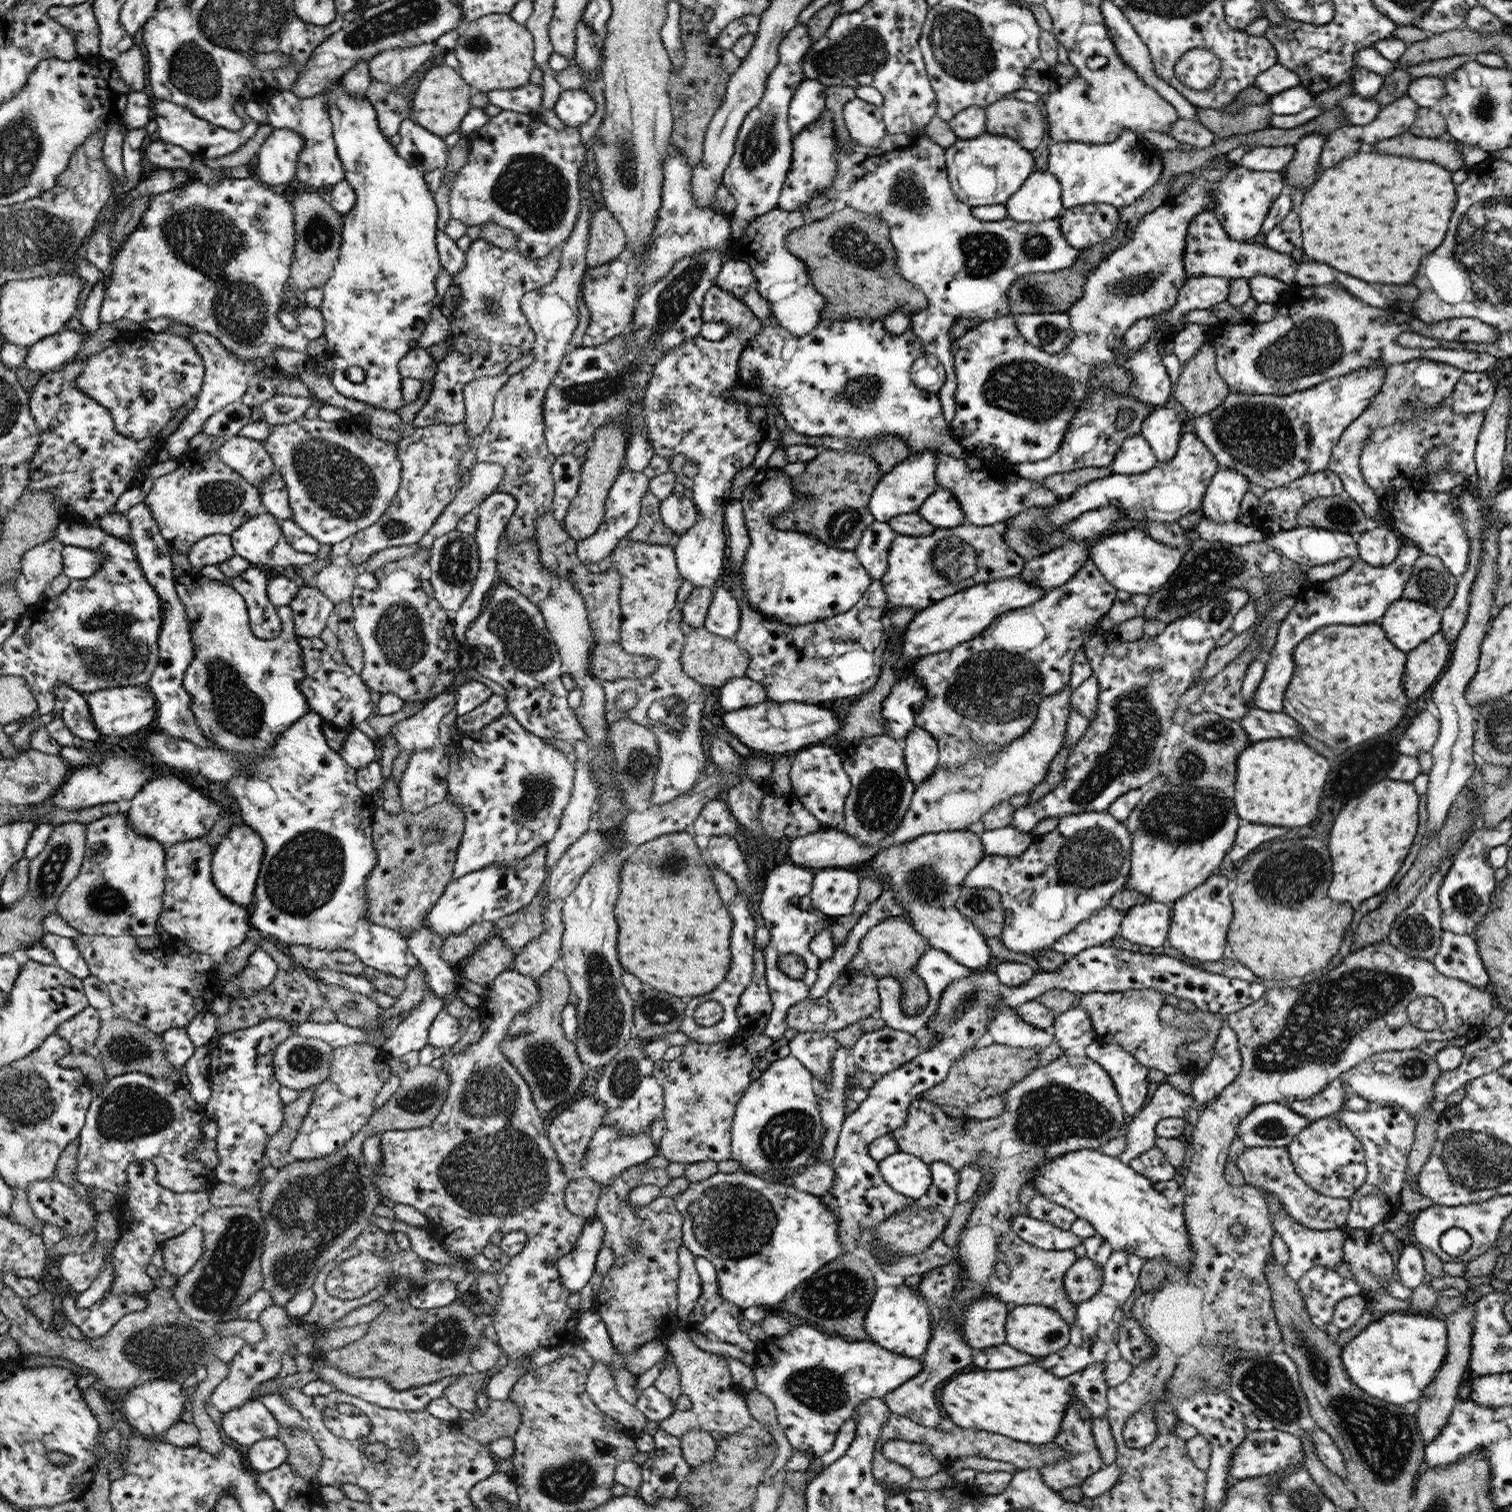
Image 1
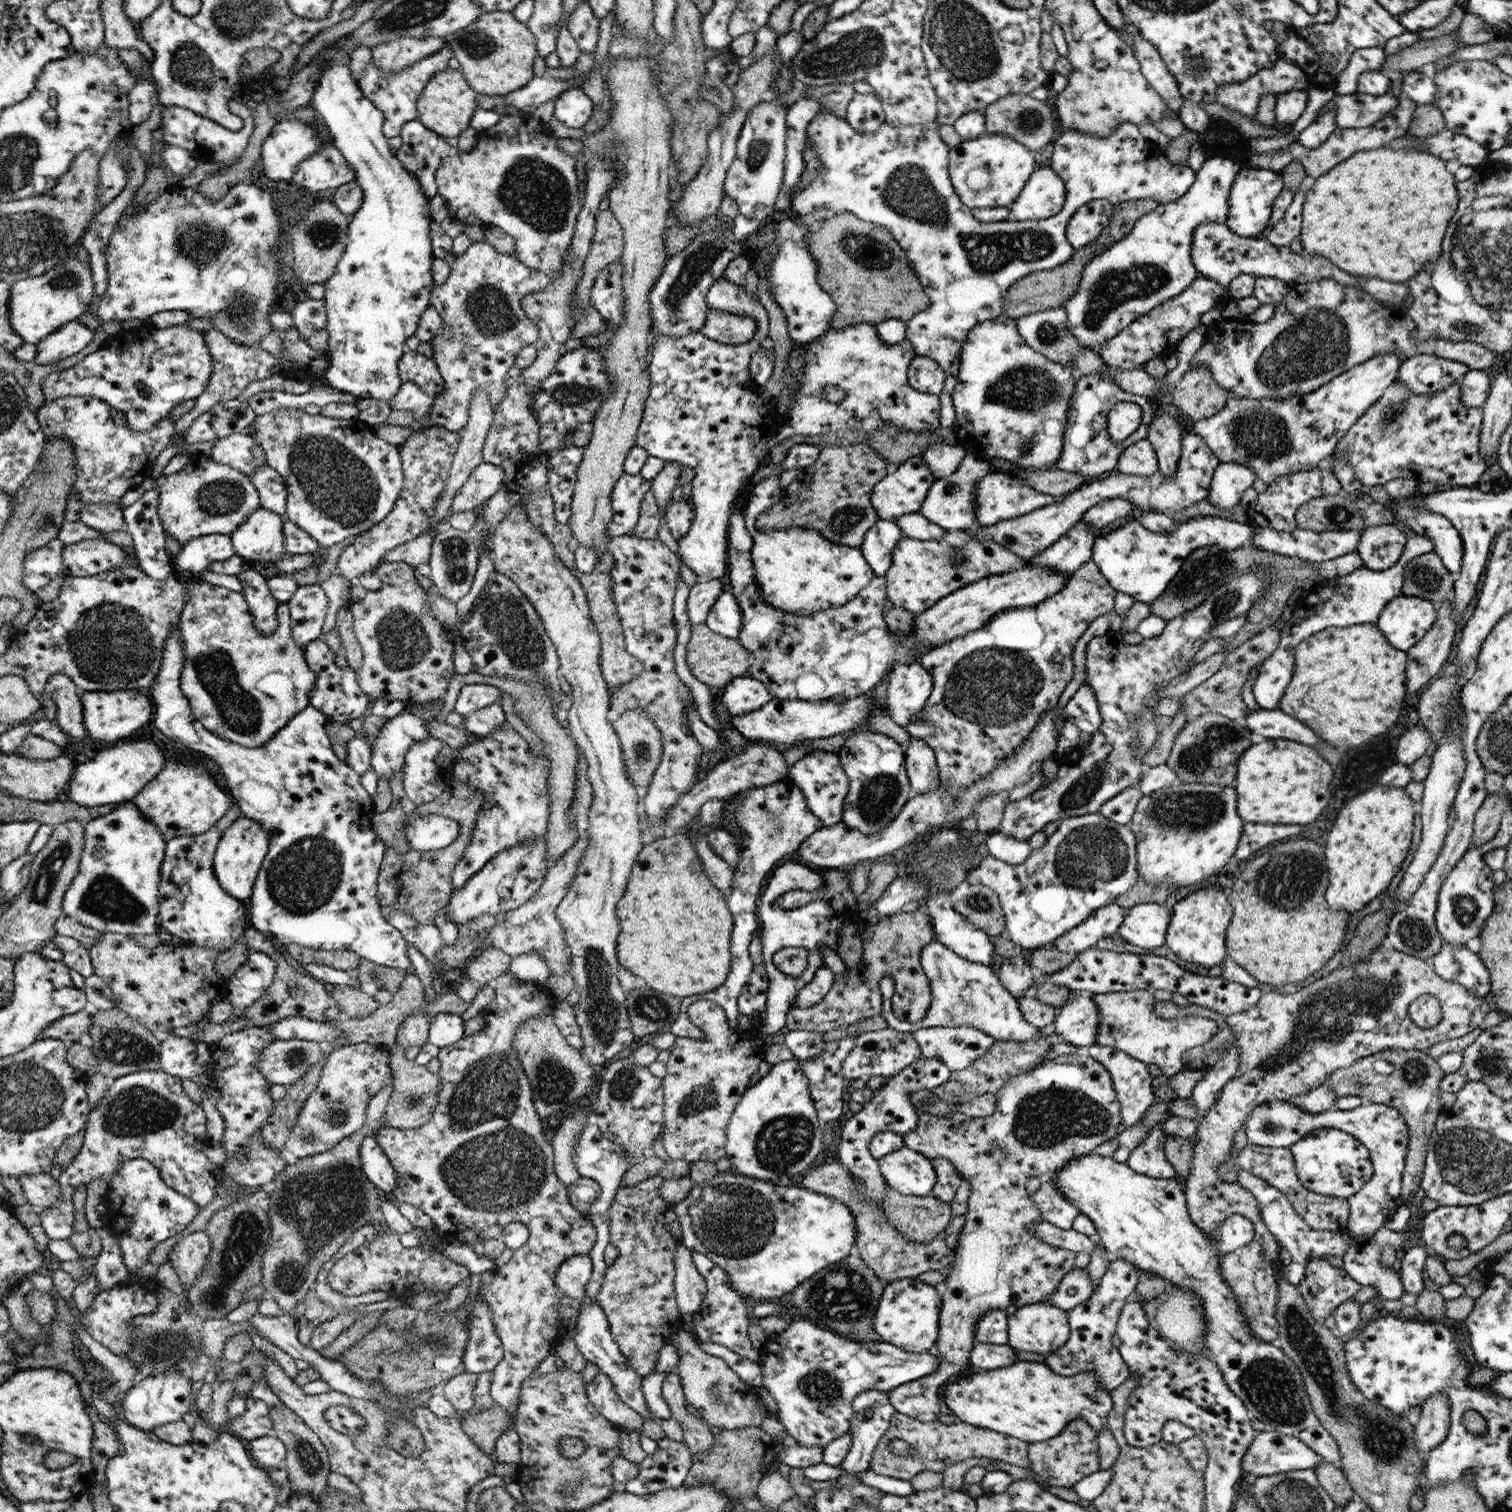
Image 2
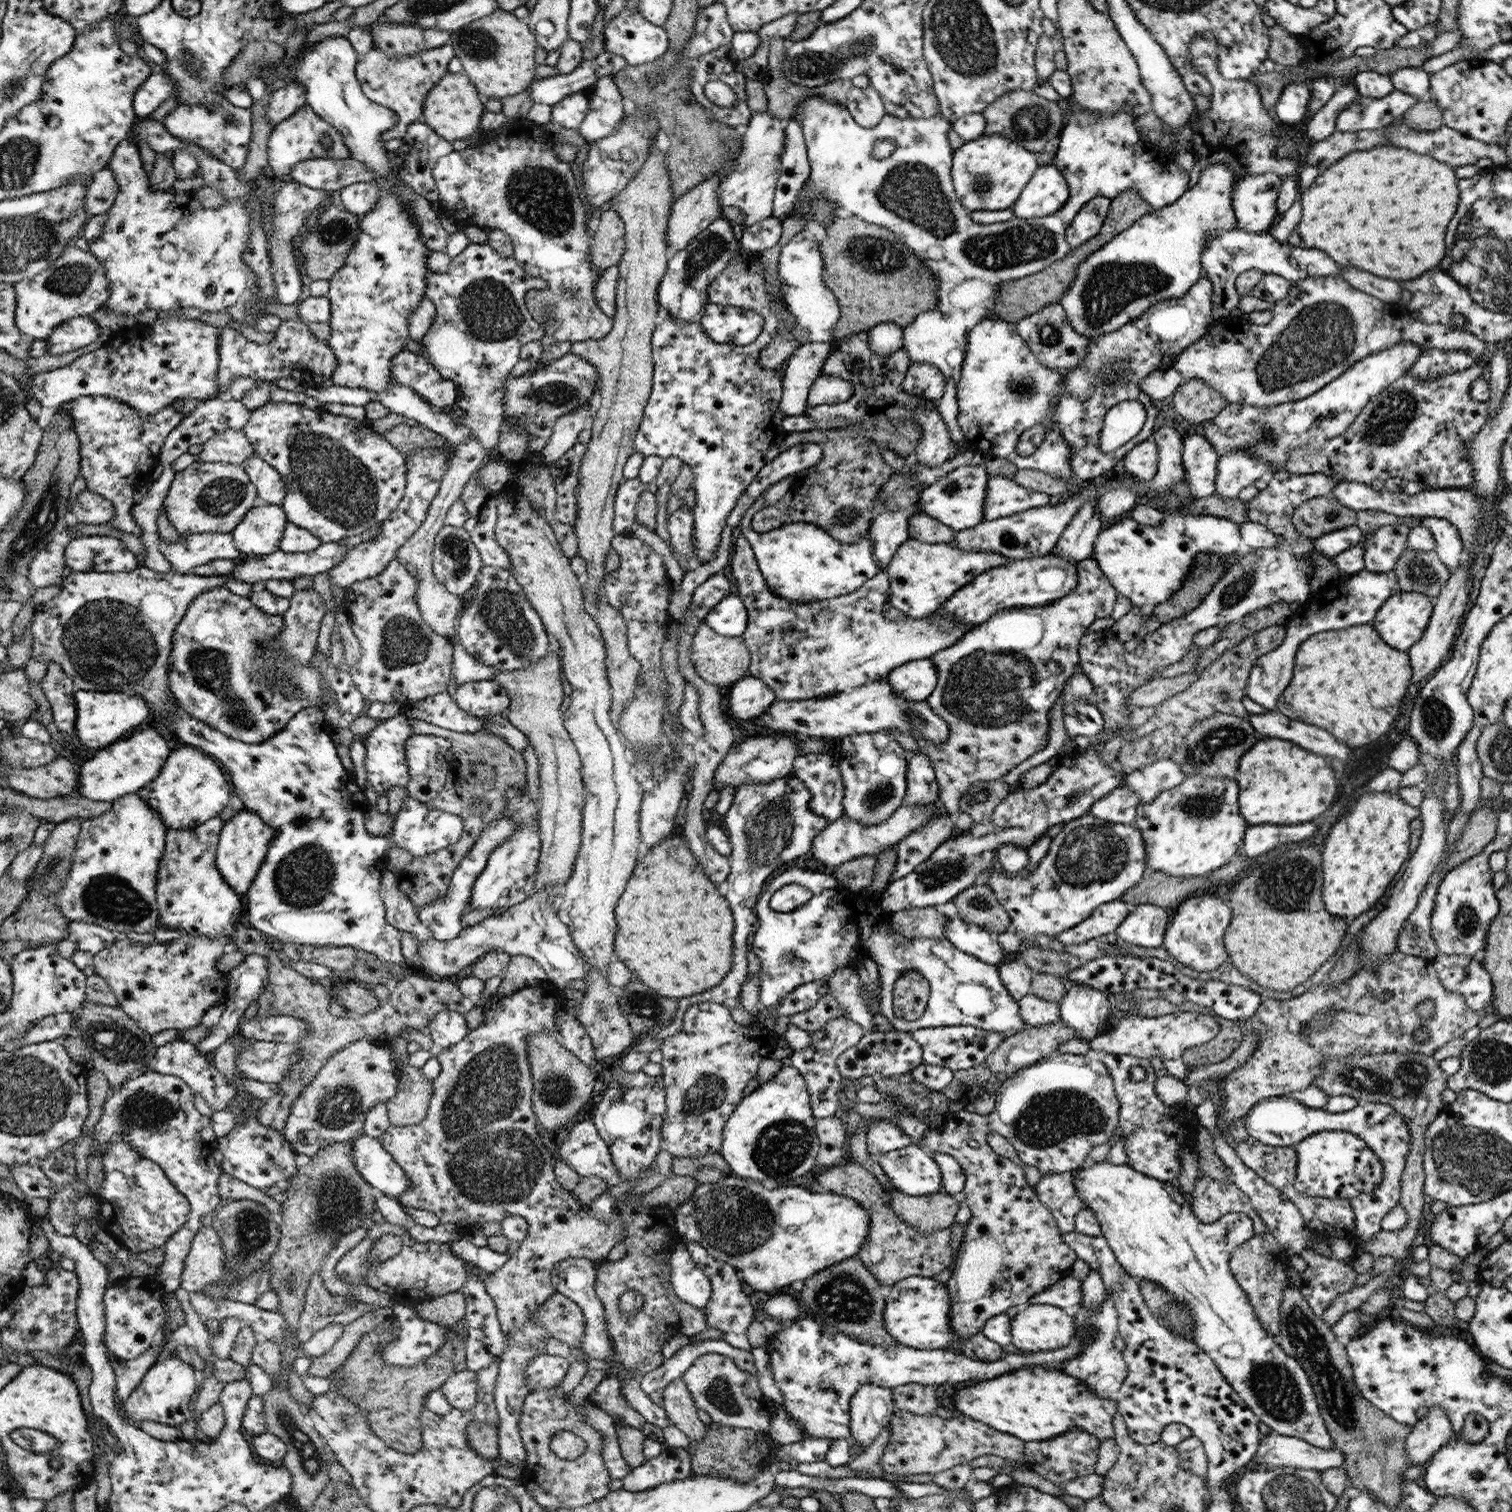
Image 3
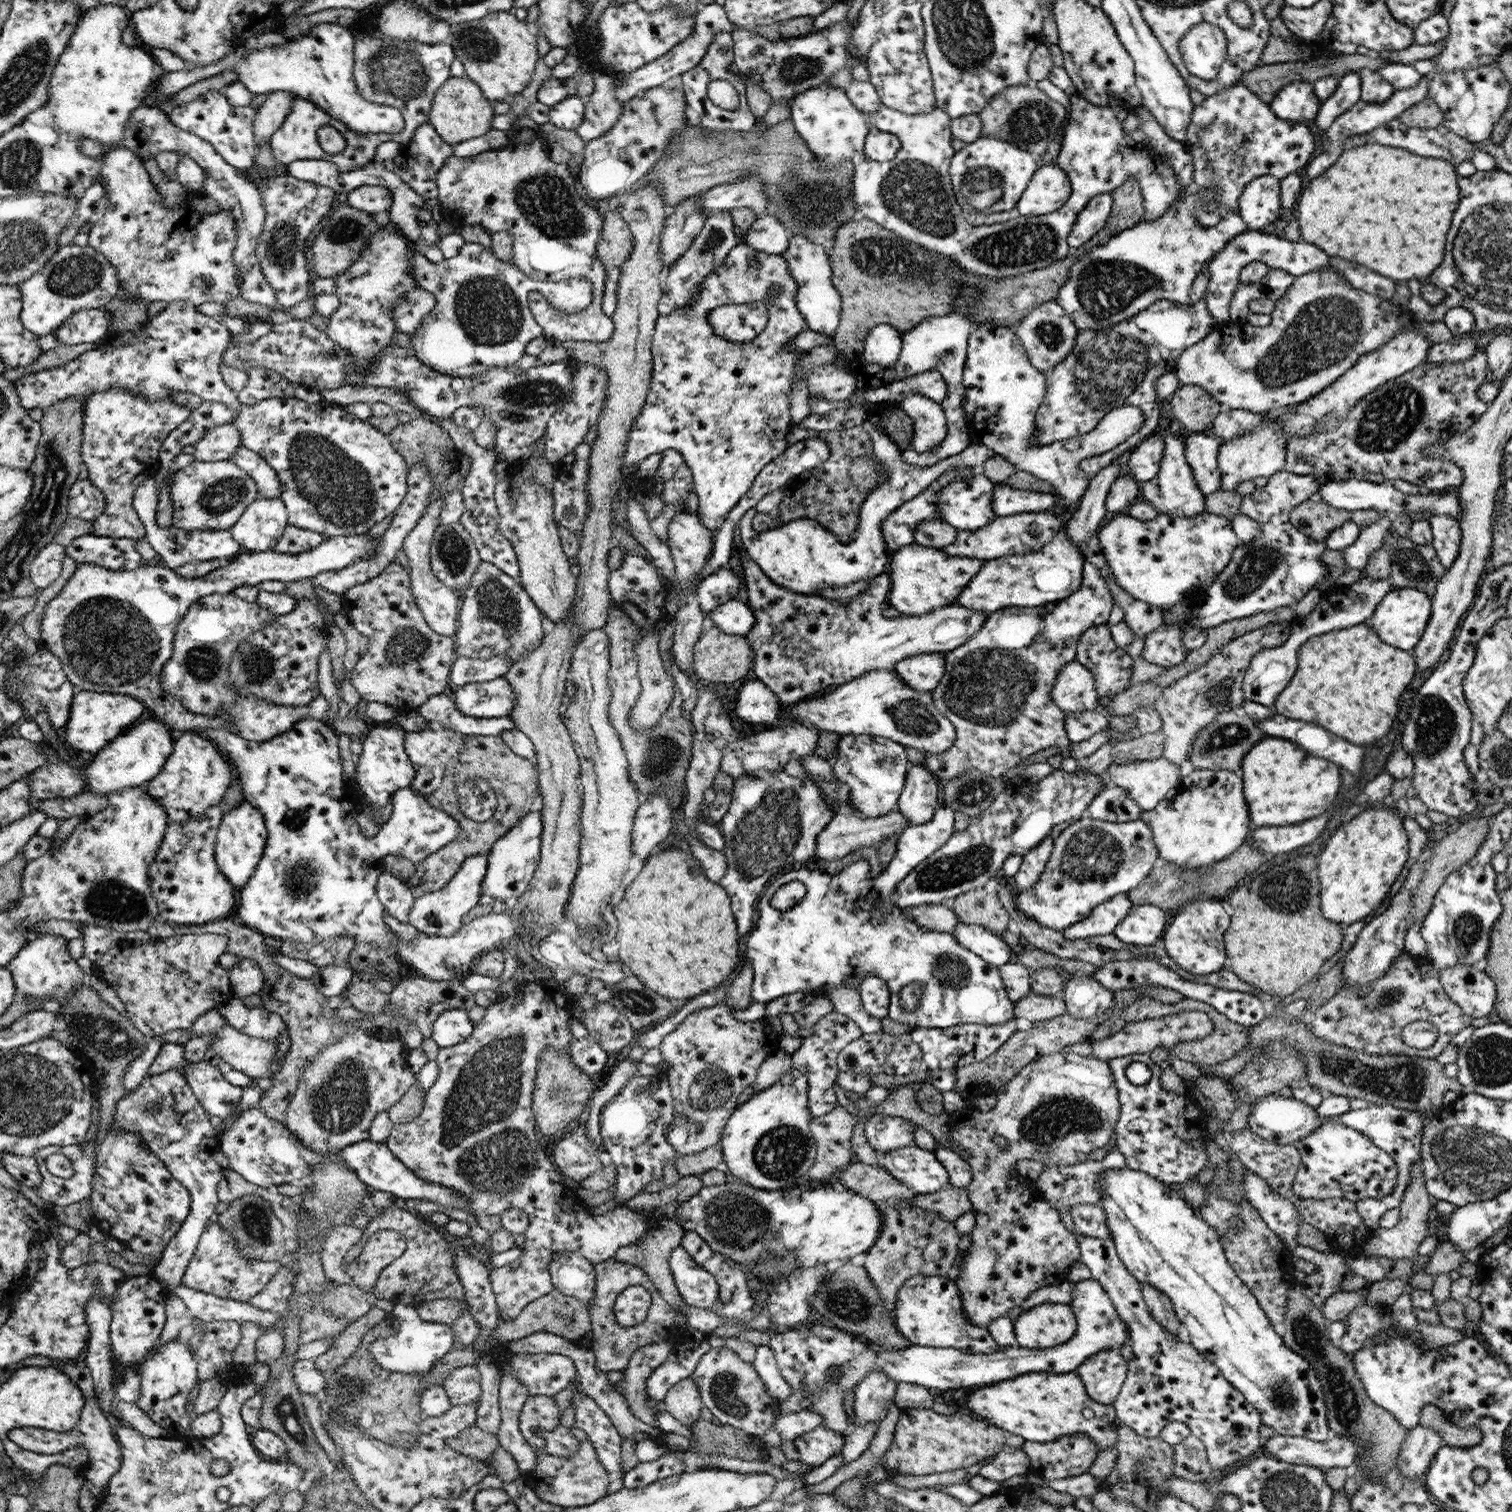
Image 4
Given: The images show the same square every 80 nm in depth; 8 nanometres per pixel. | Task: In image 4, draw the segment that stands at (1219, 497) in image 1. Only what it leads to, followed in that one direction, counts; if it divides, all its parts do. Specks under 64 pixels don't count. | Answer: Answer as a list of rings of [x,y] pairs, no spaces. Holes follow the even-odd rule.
[[[1276,417],[1261,422],[1254,430],[1244,432],[1234,440],[1228,440],[1219,447],[1217,465],[1221,474],[1221,489],[1235,490],[1240,482],[1254,480],[1260,476],[1271,477],[1285,467],[1287,445]]]

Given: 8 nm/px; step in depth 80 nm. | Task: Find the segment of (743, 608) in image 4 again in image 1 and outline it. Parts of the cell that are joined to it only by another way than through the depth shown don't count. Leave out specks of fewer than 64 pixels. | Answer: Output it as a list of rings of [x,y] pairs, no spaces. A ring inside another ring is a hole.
[[[716,588],[709,609],[702,628],[708,629],[714,635],[734,639],[739,630],[741,611],[731,592],[724,588]]]

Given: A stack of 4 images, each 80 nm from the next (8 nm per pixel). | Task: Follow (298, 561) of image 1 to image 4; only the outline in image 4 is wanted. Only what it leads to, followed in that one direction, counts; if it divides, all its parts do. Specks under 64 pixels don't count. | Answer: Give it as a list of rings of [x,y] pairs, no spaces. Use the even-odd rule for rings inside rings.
[[[259,495],[229,531],[244,551],[267,552],[277,547],[289,525],[284,501]]]

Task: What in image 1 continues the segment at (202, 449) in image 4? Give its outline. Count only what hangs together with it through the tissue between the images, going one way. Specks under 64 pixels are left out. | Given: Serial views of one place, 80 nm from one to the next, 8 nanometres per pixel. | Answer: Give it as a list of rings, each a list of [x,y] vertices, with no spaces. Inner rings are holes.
[[[233,436],[216,451],[223,462],[237,470],[250,484],[262,491],[265,478],[275,471],[270,452],[258,440],[246,436]]]

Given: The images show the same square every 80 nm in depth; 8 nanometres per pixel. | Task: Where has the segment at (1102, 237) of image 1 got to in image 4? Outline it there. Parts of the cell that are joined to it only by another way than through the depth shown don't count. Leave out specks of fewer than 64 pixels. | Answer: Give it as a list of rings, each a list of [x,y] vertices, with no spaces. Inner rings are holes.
[[[1110,192],[1100,194],[1090,199],[1083,212],[1078,214],[1076,223],[1068,233],[1067,243],[1070,248],[1078,248],[1088,242],[1108,221],[1113,206],[1113,196]]]

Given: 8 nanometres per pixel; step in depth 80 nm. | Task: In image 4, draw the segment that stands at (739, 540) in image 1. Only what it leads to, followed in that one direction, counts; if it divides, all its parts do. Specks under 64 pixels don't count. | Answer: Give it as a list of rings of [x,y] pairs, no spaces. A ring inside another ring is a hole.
[[[745,550],[742,553],[740,568],[742,568],[742,576],[745,578],[747,605],[756,619],[752,632],[745,636],[755,653],[754,674],[756,674],[756,679],[761,680],[764,685],[773,690],[773,693],[780,698],[780,702],[784,705],[807,700],[814,693],[820,695],[829,686],[839,688],[842,684],[850,683],[850,680],[857,679],[867,672],[893,668],[896,663],[900,663],[908,656],[928,652],[947,653],[977,634],[982,628],[982,624],[990,618],[988,613],[974,611],[974,608],[966,608],[955,603],[920,617],[901,615],[892,619],[886,618],[884,610],[890,606],[888,602],[890,601],[890,590],[893,588],[887,571],[882,572],[870,582],[868,595],[860,594],[852,602],[840,604],[818,598],[816,595],[792,593],[772,583]]]

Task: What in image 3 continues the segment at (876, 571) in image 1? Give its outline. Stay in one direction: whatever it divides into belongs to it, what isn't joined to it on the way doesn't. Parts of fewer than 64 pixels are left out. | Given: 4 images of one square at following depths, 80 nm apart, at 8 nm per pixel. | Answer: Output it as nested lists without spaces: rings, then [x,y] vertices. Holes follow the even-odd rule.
[[[919,502],[898,511],[884,510],[873,518],[868,533],[874,546],[874,559],[882,566],[882,571],[886,571],[892,563],[893,556],[901,544],[911,538],[908,519],[918,513],[923,513]]]

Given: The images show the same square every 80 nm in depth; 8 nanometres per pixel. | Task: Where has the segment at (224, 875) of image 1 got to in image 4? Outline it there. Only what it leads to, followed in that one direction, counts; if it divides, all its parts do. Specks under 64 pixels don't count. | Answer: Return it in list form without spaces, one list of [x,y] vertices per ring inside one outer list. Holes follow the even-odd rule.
[[[243,799],[241,804],[226,813],[220,831],[217,833],[217,864],[236,888],[244,888],[257,870],[265,848],[268,846],[269,832],[265,817],[250,800]]]

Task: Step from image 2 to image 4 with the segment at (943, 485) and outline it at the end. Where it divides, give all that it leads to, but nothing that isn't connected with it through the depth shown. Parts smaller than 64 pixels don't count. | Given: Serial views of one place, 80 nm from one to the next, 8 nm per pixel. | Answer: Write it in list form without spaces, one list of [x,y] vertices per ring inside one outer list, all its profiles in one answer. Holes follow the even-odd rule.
[[[982,466],[973,468],[973,477],[960,477],[948,483],[937,496],[937,507],[944,522],[951,524],[959,531],[973,531],[985,527],[996,517],[993,511],[993,483],[984,473]]]

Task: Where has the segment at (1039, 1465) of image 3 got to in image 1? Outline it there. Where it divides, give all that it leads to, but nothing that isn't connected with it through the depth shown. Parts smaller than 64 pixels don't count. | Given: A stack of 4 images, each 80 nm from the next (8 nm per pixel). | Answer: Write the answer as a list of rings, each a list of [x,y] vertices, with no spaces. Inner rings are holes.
[[[1074,1399],[1067,1406],[1060,1425],[1061,1429],[1052,1444],[1058,1445],[1065,1450],[1065,1458],[1038,1469],[1042,1480],[1049,1488],[1061,1491],[1068,1487],[1078,1486],[1086,1480],[1086,1477],[1092,1476],[1092,1474],[1098,1472],[1104,1466],[1099,1448],[1092,1434],[1091,1419],[1093,1415],[1080,1399]]]

